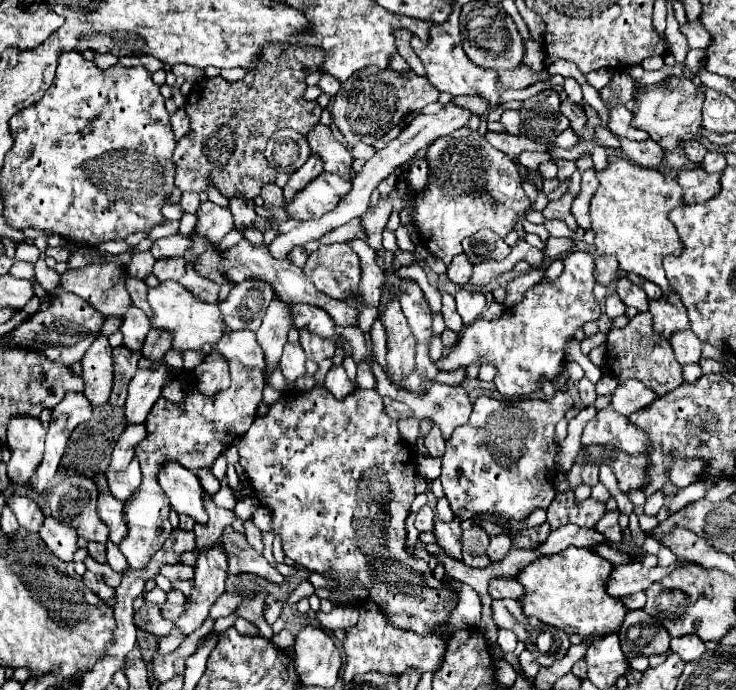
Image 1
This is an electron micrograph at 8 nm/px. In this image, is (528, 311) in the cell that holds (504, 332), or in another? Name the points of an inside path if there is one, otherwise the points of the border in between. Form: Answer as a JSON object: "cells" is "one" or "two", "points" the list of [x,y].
{"cells":"one","points":[[517,320]]}

